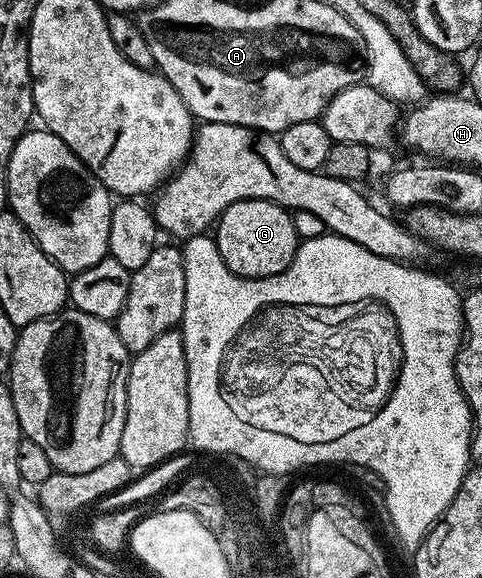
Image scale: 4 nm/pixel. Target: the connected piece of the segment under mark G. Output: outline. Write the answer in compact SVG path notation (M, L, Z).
M268 200L233 202L233 206L219 215L213 239L217 250L221 250L225 266L229 266L233 274L247 276L251 280L281 274L281 270L293 262L295 251L301 243L295 233L294 215L280 204Z

